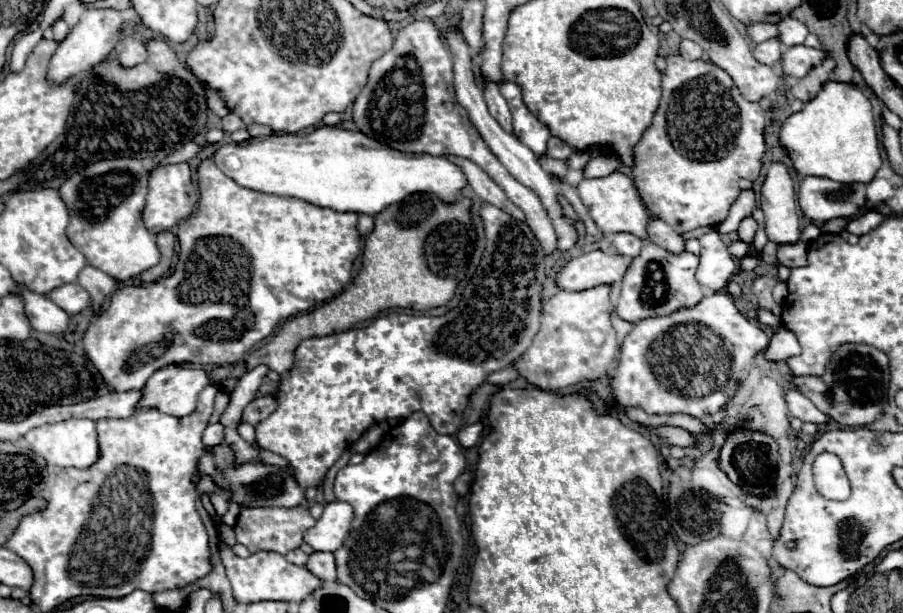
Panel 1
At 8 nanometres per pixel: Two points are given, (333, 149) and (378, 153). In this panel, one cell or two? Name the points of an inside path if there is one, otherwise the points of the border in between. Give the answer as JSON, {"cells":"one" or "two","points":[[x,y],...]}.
{"cells":"one","points":[[353,163]]}

